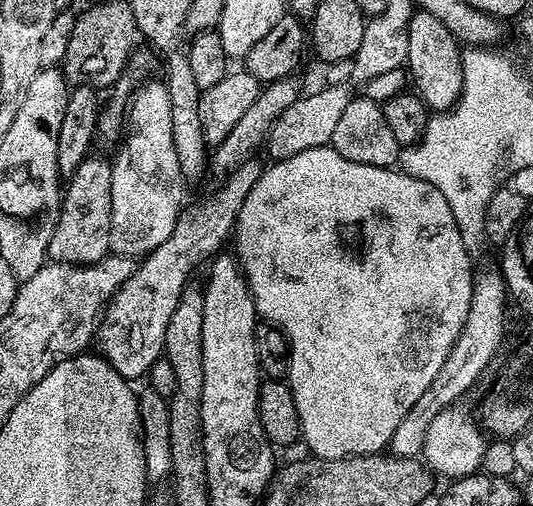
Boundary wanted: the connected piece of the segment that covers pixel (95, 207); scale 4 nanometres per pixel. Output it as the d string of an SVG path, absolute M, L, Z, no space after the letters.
M87 156L76 168L76 172L69 175L62 195L62 209L58 211L58 223L52 232L49 257L55 262L67 262L73 266L90 266L93 262L107 257L110 249L110 229L112 228L112 172L113 165L102 158Z

